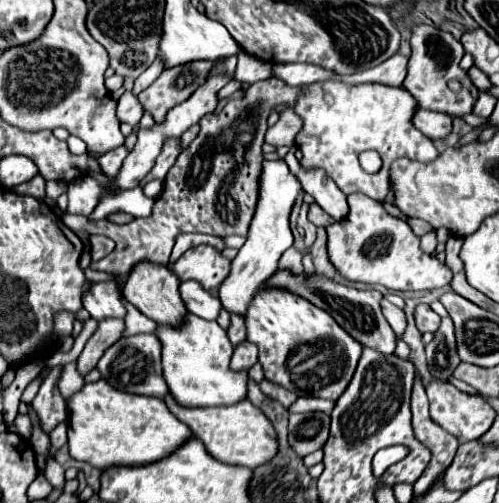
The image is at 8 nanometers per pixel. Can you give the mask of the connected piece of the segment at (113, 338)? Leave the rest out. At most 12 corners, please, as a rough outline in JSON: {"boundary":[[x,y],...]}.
{"boundary":[[123,318],[99,322],[77,368],[85,376],[125,332]]}

